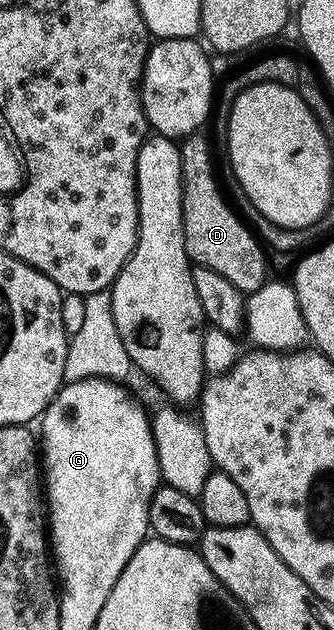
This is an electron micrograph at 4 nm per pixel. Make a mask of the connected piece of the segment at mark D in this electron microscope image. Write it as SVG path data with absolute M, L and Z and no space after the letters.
M180 144L180 157L182 158L182 222L184 223L184 241L186 242L186 254L193 265L206 267L207 270L214 270L222 274L231 285L245 294L257 292L260 287L269 279L268 260L264 257L266 248L258 239L255 231L247 223L244 224L232 213L230 205L224 201L220 193L220 184L216 181L216 168L212 165L214 160L213 149L206 152L196 152L196 148L185 148Z

